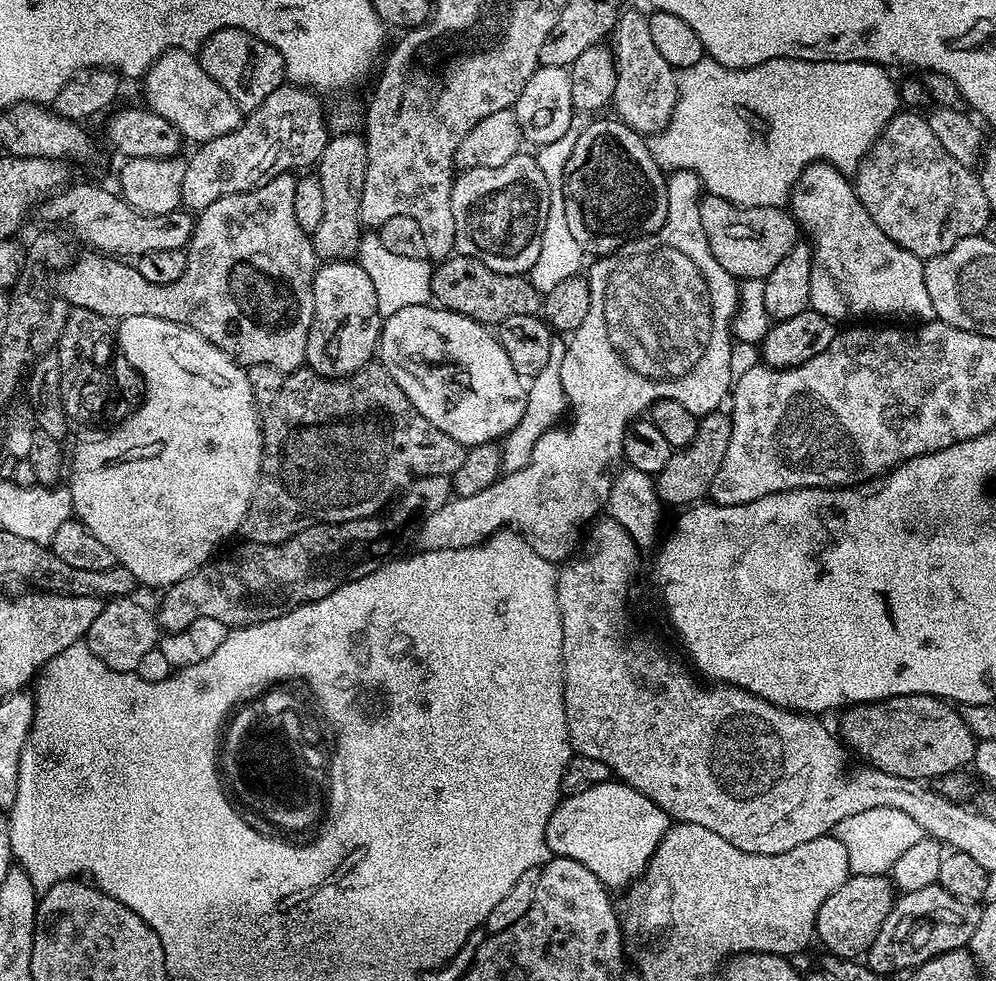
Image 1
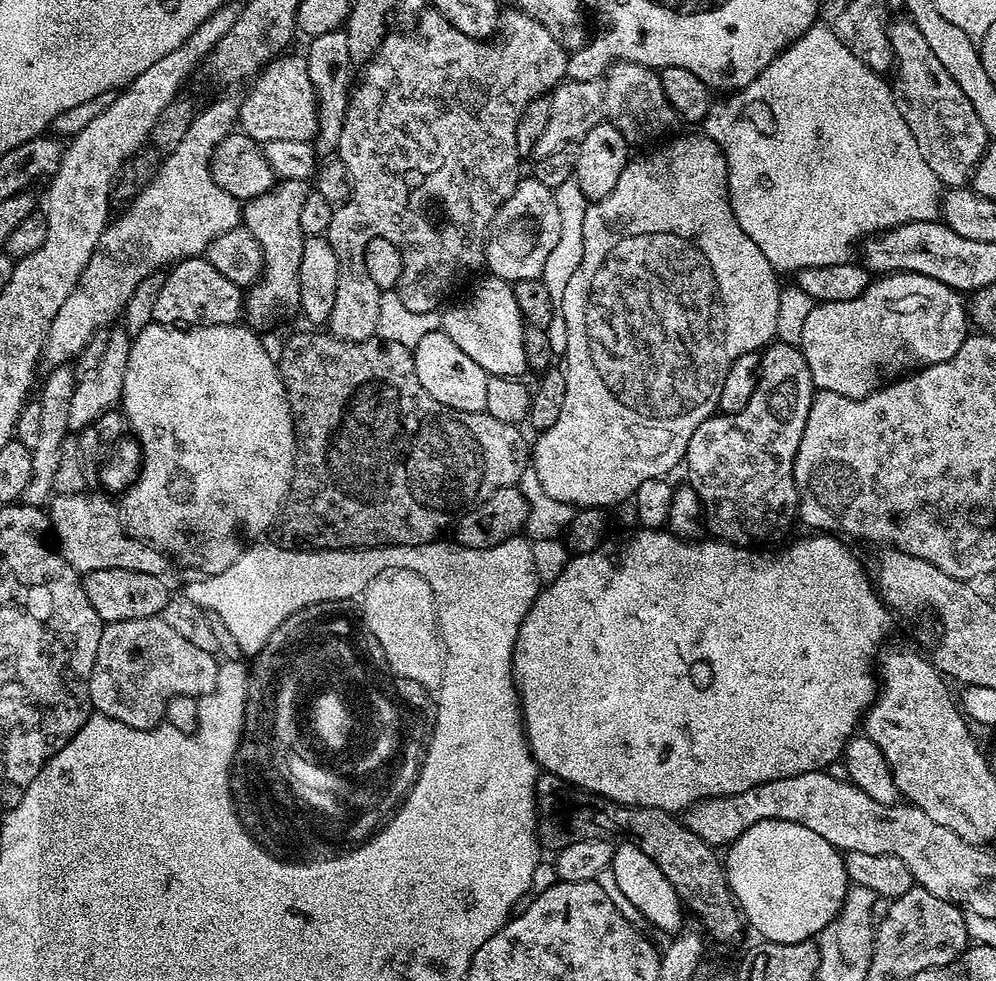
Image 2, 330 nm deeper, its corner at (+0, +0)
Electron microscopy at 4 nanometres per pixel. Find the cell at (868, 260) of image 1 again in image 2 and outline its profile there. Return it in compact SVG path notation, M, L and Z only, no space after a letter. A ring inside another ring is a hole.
M901 271L891 272L873 279L869 283L868 289L862 294L858 294L858 298L850 298L842 302L826 302L825 304L813 303L812 309L806 314L806 322L802 322L802 338L798 345L806 358L806 366L812 375L813 385L821 392L842 394L851 400L864 400L872 392L879 392L885 384L901 379L905 374L912 374L919 369L929 368L938 362L946 362L950 358L954 358L954 354L958 354L958 350L964 345L964 339L970 335L970 312L965 301L963 304L960 299L962 296L959 291L947 288L942 282L935 281L934 278L924 277L920 273Z

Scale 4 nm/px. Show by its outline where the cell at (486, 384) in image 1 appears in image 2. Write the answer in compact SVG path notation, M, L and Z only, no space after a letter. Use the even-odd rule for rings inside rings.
M443 330L426 334L413 351L418 382L438 402L450 406L455 412L482 412L486 406L486 382L489 374L470 358Z

